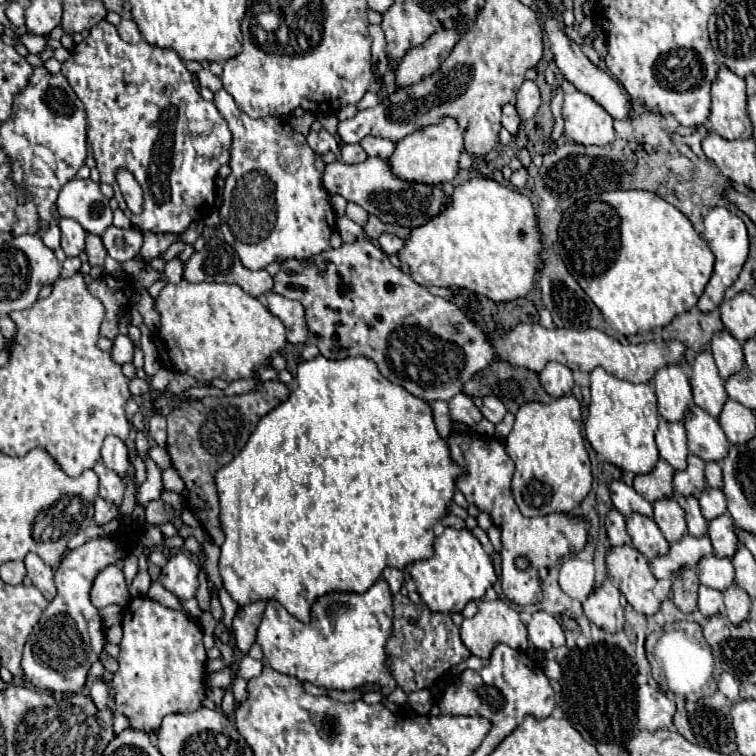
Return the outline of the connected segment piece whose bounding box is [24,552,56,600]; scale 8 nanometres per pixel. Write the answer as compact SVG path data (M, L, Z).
M28 554L26 560L26 572L28 572L28 578L32 580L32 584L42 592L42 596L46 600L52 600L56 596L56 584L54 584L54 572L48 564L44 564L40 560L40 556L36 554Z

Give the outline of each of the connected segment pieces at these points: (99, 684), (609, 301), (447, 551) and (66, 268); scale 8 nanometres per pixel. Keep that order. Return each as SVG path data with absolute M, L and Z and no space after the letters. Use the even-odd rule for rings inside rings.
M98 679L90 689L90 697L96 704L98 710L105 710L109 707L111 687L108 682Z
M614 190L614 192L602 192L602 194L594 196L594 198L590 198L588 202L584 202L584 198L582 198L576 204L572 204L564 212L562 222L558 226L558 252L560 252L562 260L564 260L564 264L568 266L568 270L572 272L572 276L582 286L582 290L590 296L590 300L602 312L606 324L612 326L614 330L618 330L624 336L630 336L630 334L636 334L636 332L650 332L654 328L662 328L662 326L670 324L674 316L684 314L686 310L690 310L698 302L698 298L702 296L702 292L704 292L704 288L706 288L706 284L710 280L710 274L714 270L714 254L710 252L710 248L704 242L704 238L692 228L690 220L678 208L674 208L672 204L668 204L666 200L662 200L658 194L646 192L646 190Z
M444 528L434 540L434 554L426 560L418 560L410 570L418 594L432 612L462 612L470 600L480 600L488 586L496 582L496 572L490 556L484 552L482 544L470 534L470 530Z
M66 258L66 260L64 260L64 264L62 264L62 272L60 272L60 278L68 278L68 276L74 276L78 270L80 270L80 258Z

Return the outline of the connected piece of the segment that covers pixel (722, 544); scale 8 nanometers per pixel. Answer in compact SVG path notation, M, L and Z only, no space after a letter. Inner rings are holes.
M722 514L722 516L708 522L708 536L712 540L716 556L730 558L732 552L736 552L738 538L734 532L734 524L732 524L730 514Z

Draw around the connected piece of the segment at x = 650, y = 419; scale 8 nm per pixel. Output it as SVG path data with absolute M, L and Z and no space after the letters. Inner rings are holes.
M594 368L590 372L590 404L584 430L588 442L604 460L632 474L650 472L660 458L654 442L656 428L658 408L652 382L632 384L610 376L602 368Z

